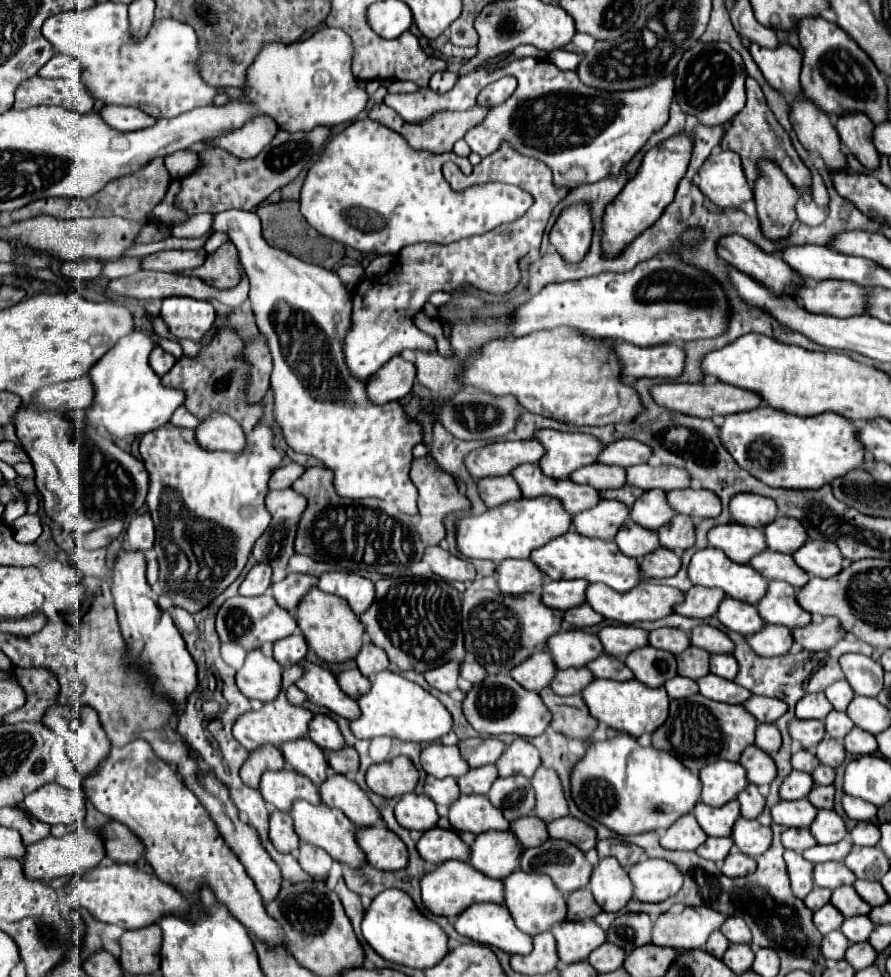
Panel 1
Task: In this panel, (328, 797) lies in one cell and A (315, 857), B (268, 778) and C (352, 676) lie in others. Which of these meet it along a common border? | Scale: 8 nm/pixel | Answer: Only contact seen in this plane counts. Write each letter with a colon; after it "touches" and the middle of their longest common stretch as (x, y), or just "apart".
A: apart
B: touches (318, 794)
C: apart

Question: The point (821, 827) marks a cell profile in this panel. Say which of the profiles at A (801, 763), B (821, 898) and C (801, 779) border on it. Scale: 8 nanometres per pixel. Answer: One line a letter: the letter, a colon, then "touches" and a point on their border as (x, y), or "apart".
A: apart
B: apart
C: apart

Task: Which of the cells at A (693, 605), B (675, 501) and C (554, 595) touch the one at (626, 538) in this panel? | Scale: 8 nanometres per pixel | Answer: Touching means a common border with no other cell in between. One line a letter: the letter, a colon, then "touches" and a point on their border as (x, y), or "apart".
A: apart
B: apart
C: apart

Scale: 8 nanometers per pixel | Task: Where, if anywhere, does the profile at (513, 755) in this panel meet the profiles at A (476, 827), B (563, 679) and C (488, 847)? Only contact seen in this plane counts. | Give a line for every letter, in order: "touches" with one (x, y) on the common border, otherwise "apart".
A: apart
B: apart
C: apart

